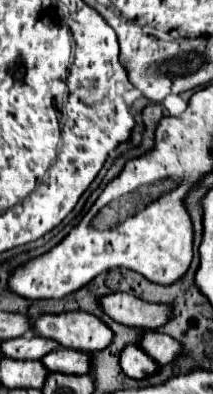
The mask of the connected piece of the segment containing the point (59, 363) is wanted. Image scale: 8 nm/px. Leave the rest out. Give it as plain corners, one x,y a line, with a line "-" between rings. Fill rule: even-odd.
61,348
55,350
53,354
47,354
43,358
43,364
51,372
61,372
61,374
91,374
91,354
79,352
79,350
69,350

